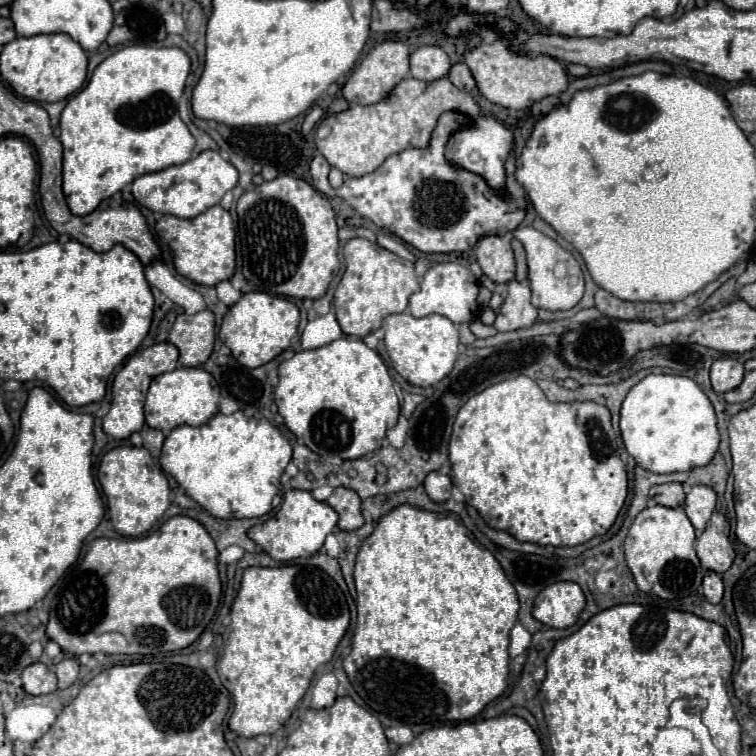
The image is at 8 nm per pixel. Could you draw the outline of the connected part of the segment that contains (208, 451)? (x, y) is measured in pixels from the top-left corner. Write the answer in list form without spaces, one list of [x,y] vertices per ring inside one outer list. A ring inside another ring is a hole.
[[[242,410],[231,416],[215,414],[203,426],[177,426],[163,444],[162,470],[179,482],[179,486],[209,514],[217,518],[261,518],[271,512],[271,502],[279,492],[281,474],[291,462],[291,444],[267,418],[249,418]]]

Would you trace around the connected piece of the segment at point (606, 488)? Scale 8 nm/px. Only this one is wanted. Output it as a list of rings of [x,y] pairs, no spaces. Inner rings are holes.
[[[523,374],[485,388],[483,392],[475,394],[473,398],[469,398],[461,406],[457,420],[453,424],[453,436],[451,436],[451,444],[449,444],[449,461],[451,463],[450,477],[452,483],[463,492],[465,502],[481,514],[481,518],[487,522],[487,526],[491,526],[495,530],[505,530],[511,536],[515,536],[519,542],[533,542],[533,544],[541,544],[541,546],[547,546],[547,544],[551,544],[551,546],[583,544],[595,536],[605,534],[613,526],[613,522],[615,522],[615,518],[617,518],[617,514],[619,514],[619,510],[627,498],[627,470],[625,470],[625,464],[617,452],[609,410],[603,404],[595,404],[595,402],[571,402],[571,404],[549,402],[545,398],[545,394],[541,392],[541,388],[531,378],[525,378]]]

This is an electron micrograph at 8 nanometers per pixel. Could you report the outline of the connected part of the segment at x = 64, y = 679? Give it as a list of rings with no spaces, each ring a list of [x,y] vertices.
[[[67,658],[67,660],[59,662],[55,666],[55,674],[57,674],[57,680],[59,680],[59,688],[69,688],[79,676],[79,662],[77,662],[77,658]]]

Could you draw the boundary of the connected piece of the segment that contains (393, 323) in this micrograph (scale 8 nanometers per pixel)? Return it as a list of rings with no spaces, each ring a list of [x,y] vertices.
[[[409,312],[391,314],[385,318],[385,346],[393,368],[415,386],[431,386],[441,382],[453,368],[459,354],[459,326],[449,318],[433,314],[425,318],[415,318]]]

